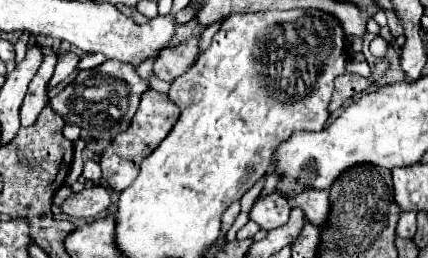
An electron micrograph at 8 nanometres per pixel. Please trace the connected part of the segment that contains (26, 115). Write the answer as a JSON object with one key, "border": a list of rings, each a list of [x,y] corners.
{"border":[[[43,45],[43,63],[37,71],[37,75],[33,77],[33,81],[29,83],[29,91],[23,99],[23,105],[21,105],[21,125],[23,127],[29,127],[33,125],[33,121],[37,119],[37,115],[41,113],[41,109],[47,105],[49,97],[47,97],[47,83],[53,75],[53,69],[55,69],[55,63],[57,63],[57,53]]]}

